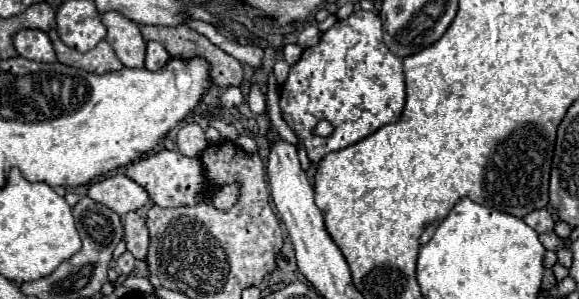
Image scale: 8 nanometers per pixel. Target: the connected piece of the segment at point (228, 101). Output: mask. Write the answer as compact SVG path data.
M229 87L229 89L227 89L223 95L221 95L219 103L221 103L223 107L241 105L241 103L243 103L243 95L241 95L241 89L239 89L239 87Z

